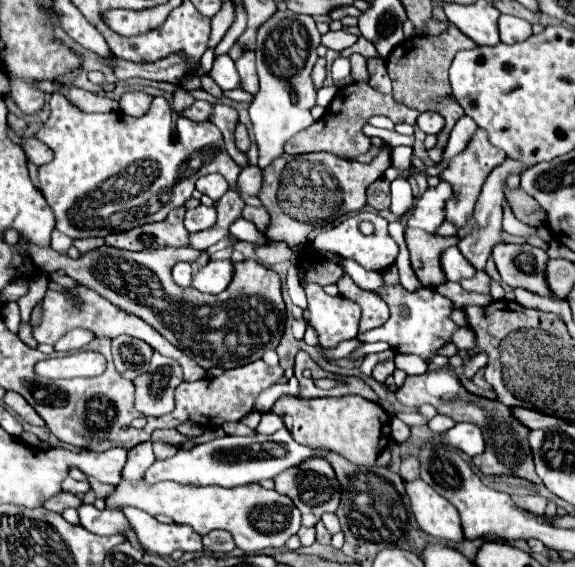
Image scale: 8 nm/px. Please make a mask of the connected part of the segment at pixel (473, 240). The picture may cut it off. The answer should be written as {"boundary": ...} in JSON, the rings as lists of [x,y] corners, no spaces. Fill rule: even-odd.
{"boundary":[[[507,158],[499,168],[495,168],[495,172],[491,172],[491,176],[487,178],[487,184],[483,186],[481,194],[479,194],[479,200],[475,204],[475,212],[473,212],[473,220],[475,220],[475,230],[463,238],[459,238],[459,244],[457,248],[461,250],[461,254],[473,264],[475,270],[485,270],[485,264],[487,264],[487,258],[491,256],[491,248],[501,242],[501,220],[503,220],[503,212],[501,212],[501,206],[505,202],[505,196],[503,196],[503,180],[507,178],[509,172],[517,172],[521,174],[525,170],[523,164]]]}

